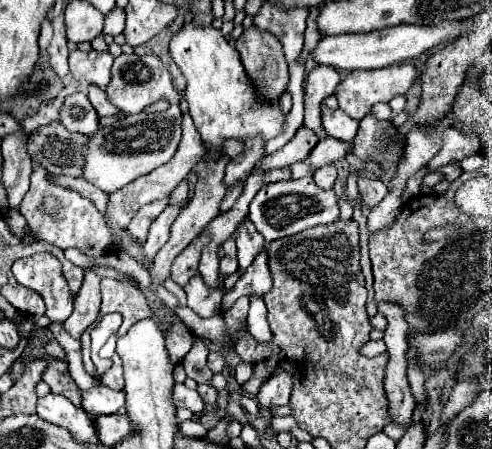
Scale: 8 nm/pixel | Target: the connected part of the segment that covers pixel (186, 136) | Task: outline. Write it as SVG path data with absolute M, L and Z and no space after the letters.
M189 114L183 116L183 138L181 138L181 144L179 144L179 150L177 154L161 168L153 170L151 174L145 174L137 180L133 180L129 186L123 186L121 190L109 194L109 204L107 204L107 222L111 226L111 230L115 232L115 240L113 240L113 248L119 248L119 232L127 228L127 224L131 222L131 218L137 214L137 210L157 198L165 198L171 194L171 190L191 172L191 168L201 162L205 156L205 146L201 142L201 136L197 134L195 126L193 126L193 120Z

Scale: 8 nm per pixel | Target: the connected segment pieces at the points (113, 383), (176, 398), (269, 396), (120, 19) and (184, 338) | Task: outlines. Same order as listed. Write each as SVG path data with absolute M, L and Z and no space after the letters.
M114 357L114 363L109 372L103 374L103 384L113 388L113 390L123 390L124 377L123 366L121 366L121 359Z
M175 384L171 398L173 398L173 404L177 408L187 408L193 414L203 414L205 412L205 404L203 404L199 392L187 388L185 384Z
M277 374L261 386L257 400L265 410L273 410L277 406L287 406L289 398L291 398L291 386L293 386L293 380L289 378L289 374Z
M113 8L107 16L105 16L105 28L103 34L111 34L117 36L121 34L125 28L125 12L121 8Z
M181 320L169 322L169 328L165 332L165 340L167 352L169 352L169 360L173 364L179 364L185 358L185 354L189 352L191 344L193 344L191 332L187 330L187 326Z

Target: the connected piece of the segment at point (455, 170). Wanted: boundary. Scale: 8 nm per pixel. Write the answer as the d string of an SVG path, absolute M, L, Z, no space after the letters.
M451 162L451 164L447 164L447 166L441 166L441 168L437 168L437 172L441 172L443 174L443 180L447 180L447 182L453 182L463 170L459 168L459 164L457 162Z

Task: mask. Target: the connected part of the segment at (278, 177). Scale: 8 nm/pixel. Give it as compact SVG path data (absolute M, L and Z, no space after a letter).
M289 166L285 168L275 168L275 170L267 170L263 176L263 186L271 184L271 182L281 182L281 180L291 180L291 170Z

